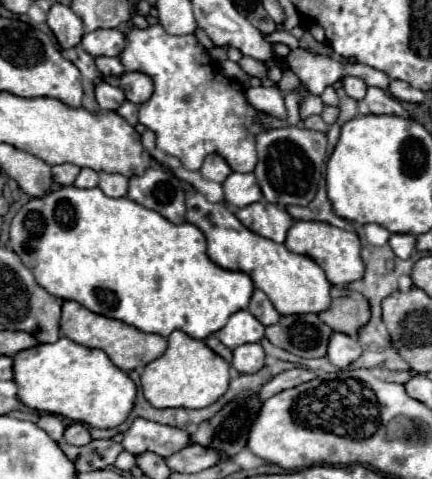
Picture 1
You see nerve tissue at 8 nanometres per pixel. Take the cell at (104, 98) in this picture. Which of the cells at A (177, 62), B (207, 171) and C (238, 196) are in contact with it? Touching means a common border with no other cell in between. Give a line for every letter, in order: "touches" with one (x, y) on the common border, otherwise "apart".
A: apart
B: apart
C: apart

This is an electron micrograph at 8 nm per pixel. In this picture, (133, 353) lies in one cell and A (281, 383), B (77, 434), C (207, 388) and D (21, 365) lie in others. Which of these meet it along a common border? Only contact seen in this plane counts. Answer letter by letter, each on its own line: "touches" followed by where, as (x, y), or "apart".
A: apart
B: apart
C: touches (160, 356)
D: touches (98, 349)

